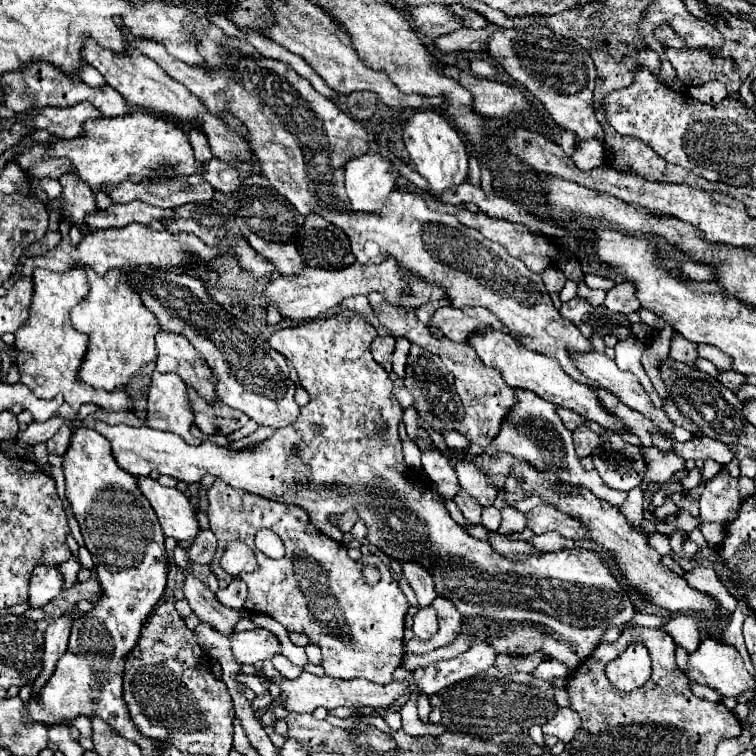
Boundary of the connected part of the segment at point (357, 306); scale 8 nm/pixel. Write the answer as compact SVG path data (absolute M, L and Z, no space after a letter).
M366 296L348 298L348 300L344 300L344 302L342 302L342 306L344 306L344 308L350 308L350 310L358 310L360 314L368 316L370 320L374 318L374 316L372 316L372 310L370 310L370 304L368 304L368 298L366 298Z

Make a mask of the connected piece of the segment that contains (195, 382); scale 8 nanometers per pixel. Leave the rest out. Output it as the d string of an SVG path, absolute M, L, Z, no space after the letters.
M160 330L156 336L156 348L158 348L158 360L156 360L158 372L178 374L208 402L214 402L218 398L214 392L216 378L184 336Z

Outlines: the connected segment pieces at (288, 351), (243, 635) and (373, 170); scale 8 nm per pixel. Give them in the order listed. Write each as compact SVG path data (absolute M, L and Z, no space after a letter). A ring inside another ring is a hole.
M340 316L314 318L300 326L276 330L268 338L268 344L294 364L300 386L310 394L310 402L300 408L296 424L292 424L290 428L278 428L272 438L238 452L226 452L226 448L210 442L188 446L176 434L152 430L146 426L108 426L104 422L96 422L94 430L110 440L110 444L114 446L114 460L132 476L148 476L152 470L158 470L160 474L168 474L192 484L200 482L202 476L208 472L220 476L226 484L234 488L244 488L272 500L276 498L284 504L302 506L304 510L308 510L310 520L316 528L320 528L330 514L342 514L348 508L354 508L368 526L366 538L370 540L370 544L378 546L384 554L396 560L416 560L424 568L428 568L434 576L436 592L450 598L462 616L486 616L494 622L526 620L550 628L574 648L580 660L586 660L608 628L622 626L634 618L636 606L632 604L628 592L620 586L610 566L590 550L562 548L544 556L528 556L524 562L510 562L508 558L496 554L486 540L476 540L468 536L452 520L440 498L428 486L422 486L422 482L418 482L418 478L410 474L408 466L404 464L398 434L398 424L404 410L392 396L392 380L388 378L388 372L372 358L370 342L374 338L374 326L370 326L362 318L350 318L350 322L346 322ZM380 424L384 424L384 436L372 436L372 432L376 432Z
M262 628L232 632L232 636L228 638L232 644L232 654L238 664L256 664L266 658L272 658L274 654L280 654L278 638Z
M364 154L344 166L344 188L352 210L376 210L390 196L398 170L378 154Z

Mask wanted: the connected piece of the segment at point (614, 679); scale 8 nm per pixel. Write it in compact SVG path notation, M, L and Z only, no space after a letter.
M644 644L628 646L606 666L606 676L618 690L630 692L644 686L650 676L650 656Z

